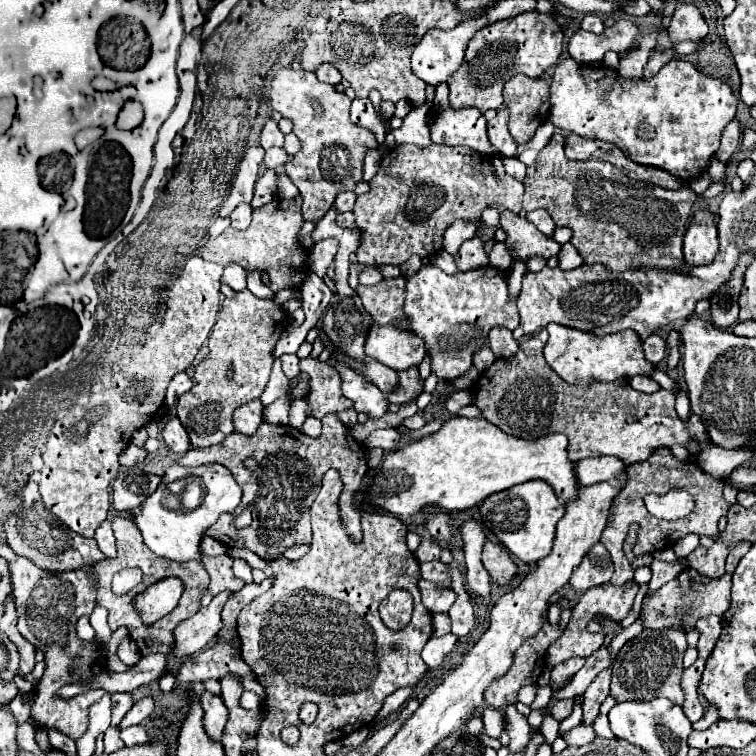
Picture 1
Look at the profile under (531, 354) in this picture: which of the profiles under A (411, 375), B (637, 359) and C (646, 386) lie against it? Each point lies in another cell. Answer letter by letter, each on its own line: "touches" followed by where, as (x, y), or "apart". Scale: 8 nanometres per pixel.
A: apart
B: touches (567, 381)
C: touches (641, 391)

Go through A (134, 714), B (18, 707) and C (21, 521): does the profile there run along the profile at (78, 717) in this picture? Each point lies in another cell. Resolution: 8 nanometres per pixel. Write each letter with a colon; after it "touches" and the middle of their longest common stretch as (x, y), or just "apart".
A: apart
B: touches (30, 706)
C: touches (47, 569)

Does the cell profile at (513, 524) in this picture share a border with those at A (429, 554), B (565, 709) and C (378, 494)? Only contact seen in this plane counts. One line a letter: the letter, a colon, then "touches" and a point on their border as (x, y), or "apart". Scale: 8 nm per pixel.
A: apart
B: apart
C: touches (523, 483)

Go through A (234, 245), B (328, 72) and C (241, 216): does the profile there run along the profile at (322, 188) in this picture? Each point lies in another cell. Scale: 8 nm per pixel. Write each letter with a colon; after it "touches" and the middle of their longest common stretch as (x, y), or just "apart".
A: touches (301, 206)
B: touches (323, 81)
C: apart

